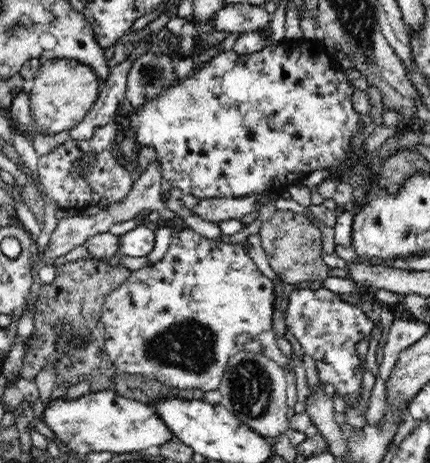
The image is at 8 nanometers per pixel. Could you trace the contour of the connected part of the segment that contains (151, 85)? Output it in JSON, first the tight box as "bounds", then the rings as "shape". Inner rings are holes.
{"bounds":[125,52,176,110],"shape":[[[144,52],[133,61],[126,82],[125,103],[139,110],[144,103],[159,97],[176,81],[169,54]]]}

